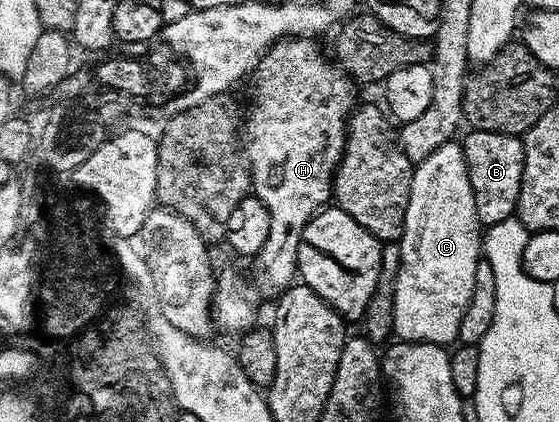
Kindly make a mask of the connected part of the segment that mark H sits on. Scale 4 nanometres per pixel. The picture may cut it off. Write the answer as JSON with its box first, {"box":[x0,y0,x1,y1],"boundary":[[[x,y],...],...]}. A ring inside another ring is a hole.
{"box":[244,37,359,299],"boundary":[[[283,37],[280,41],[275,41],[269,49],[263,53],[261,59],[252,70],[254,77],[254,86],[250,89],[250,114],[246,117],[246,145],[244,141],[244,160],[250,171],[250,184],[252,186],[253,196],[258,197],[264,203],[268,211],[270,220],[270,234],[264,239],[264,247],[256,254],[254,265],[254,289],[262,297],[271,297],[277,299],[282,296],[285,289],[295,284],[298,277],[298,248],[302,232],[307,223],[314,218],[323,209],[327,208],[332,201],[332,190],[334,187],[334,173],[342,161],[342,152],[346,149],[346,131],[350,114],[356,108],[356,102],[359,100],[356,88],[356,82],[353,77],[349,77],[346,70],[338,64],[337,60],[331,59],[324,50],[318,46],[319,42],[313,37]]]}

